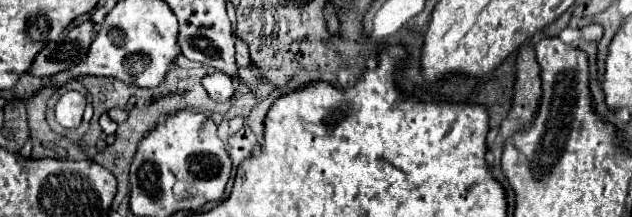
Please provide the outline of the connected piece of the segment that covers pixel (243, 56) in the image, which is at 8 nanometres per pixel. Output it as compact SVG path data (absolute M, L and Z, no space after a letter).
M235 35L235 49L237 49L237 63L239 63L239 67L241 69L245 69L249 63L251 63L251 57L249 57L249 47L247 47L247 43L245 41L241 41L241 39L237 39L237 35Z

